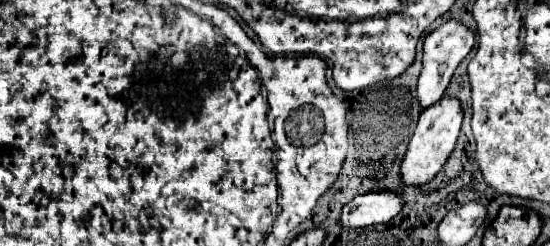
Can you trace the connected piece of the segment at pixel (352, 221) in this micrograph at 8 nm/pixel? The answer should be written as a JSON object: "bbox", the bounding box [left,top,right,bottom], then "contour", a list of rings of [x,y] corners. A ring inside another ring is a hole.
{"bbox":[342,191,404,227],"contour":[[[370,191],[354,197],[342,209],[344,227],[368,227],[376,223],[388,223],[404,207],[404,199],[392,191]]]}

